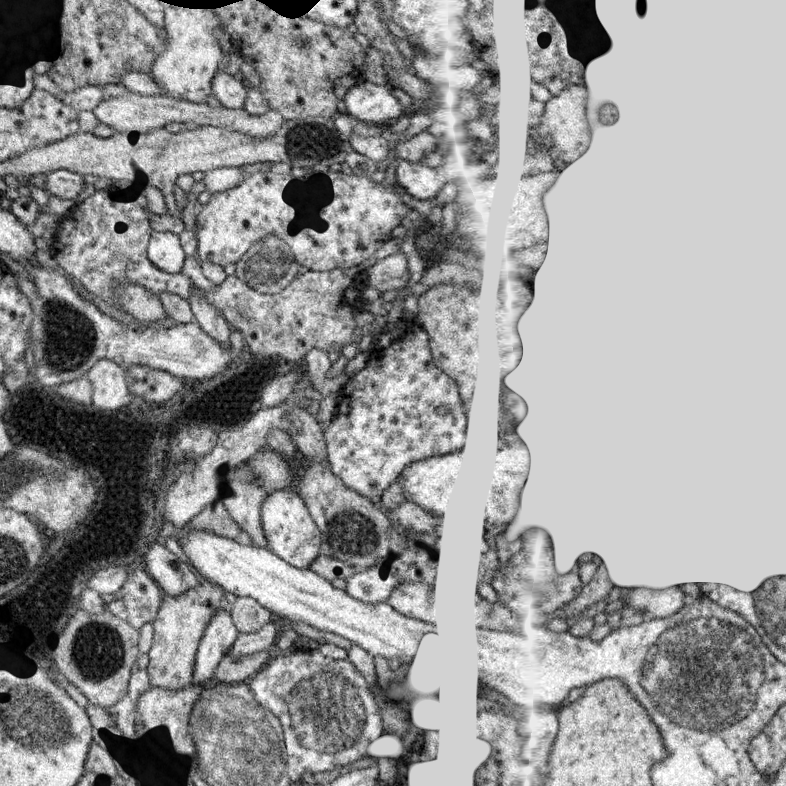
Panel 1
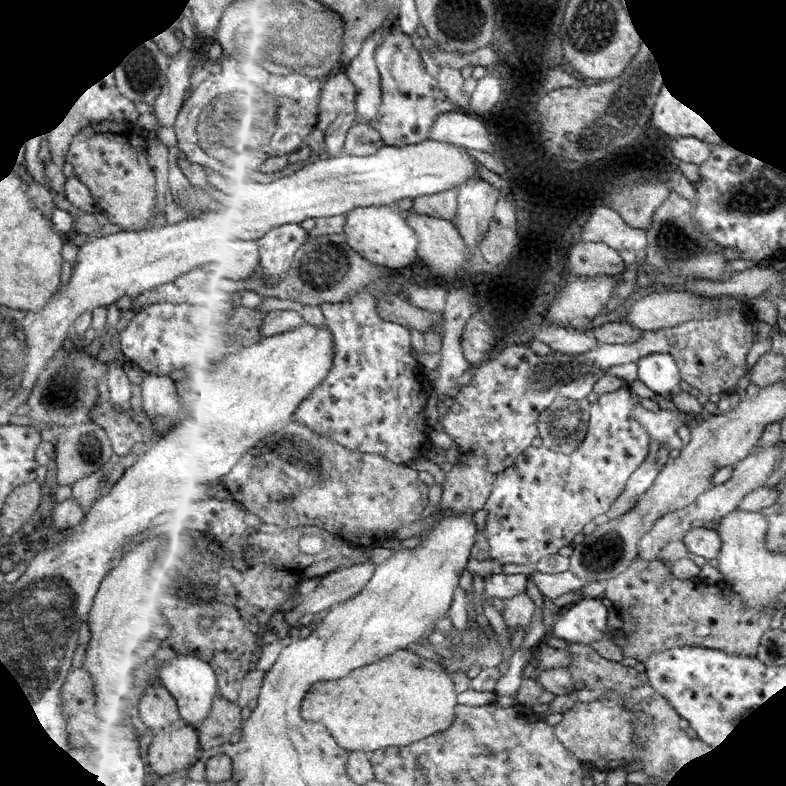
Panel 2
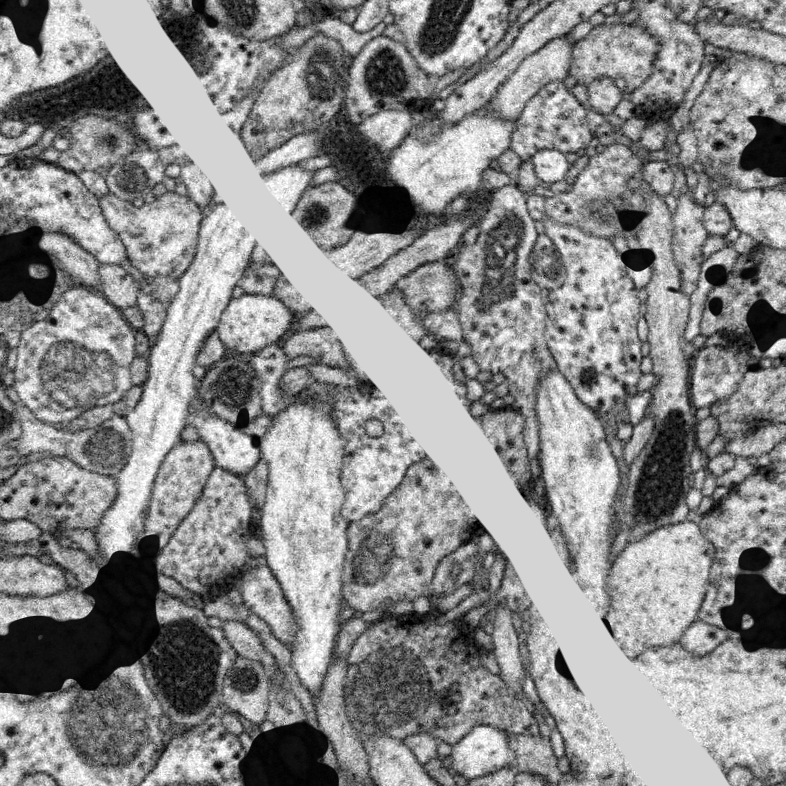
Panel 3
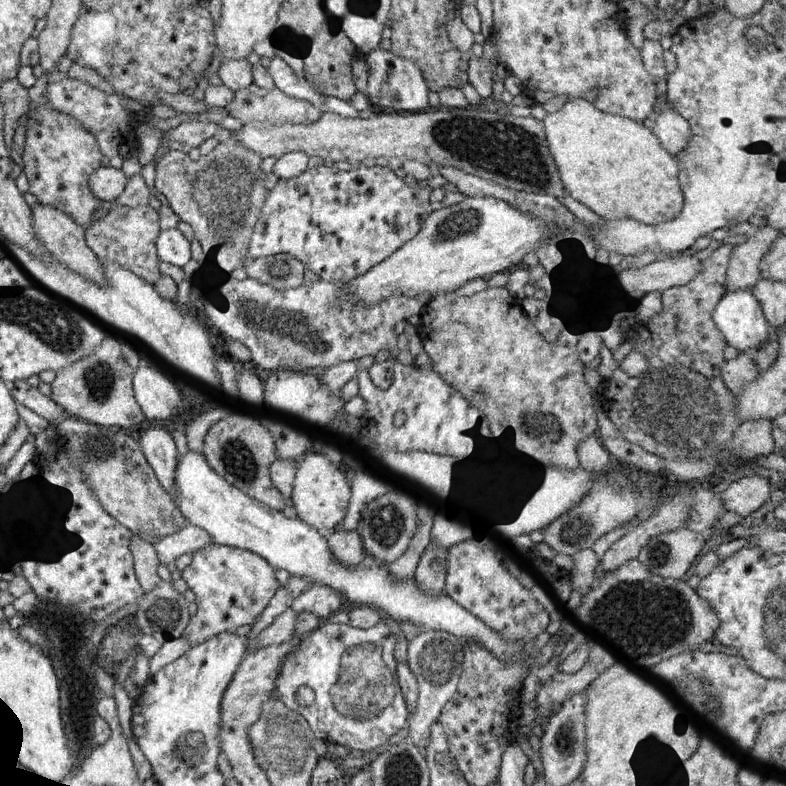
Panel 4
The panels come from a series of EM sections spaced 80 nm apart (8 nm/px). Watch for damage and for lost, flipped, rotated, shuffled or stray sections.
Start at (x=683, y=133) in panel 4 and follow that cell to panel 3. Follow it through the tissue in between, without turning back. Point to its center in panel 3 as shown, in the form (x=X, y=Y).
(x=700, y=638)

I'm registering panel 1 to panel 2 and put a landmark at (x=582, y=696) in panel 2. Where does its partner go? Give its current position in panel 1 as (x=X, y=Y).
(x=424, y=42)

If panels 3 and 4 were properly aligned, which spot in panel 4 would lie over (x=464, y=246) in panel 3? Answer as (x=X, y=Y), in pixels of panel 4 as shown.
(x=253, y=360)

